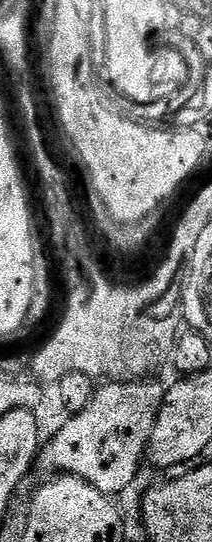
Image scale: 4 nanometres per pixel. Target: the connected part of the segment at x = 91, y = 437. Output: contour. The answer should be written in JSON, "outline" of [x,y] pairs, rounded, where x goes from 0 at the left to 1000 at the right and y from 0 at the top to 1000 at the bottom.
{"outline":[[[679,701],[665,705],[505,705],[472,710],[448,729],[401,745],[382,760],[330,766],[316,780],[198,817],[175,847],[179,865],[241,867],[264,876],[340,875],[458,900],[509,915],[547,915],[575,904],[599,904],[637,889],[656,875],[656,858],[679,858],[693,823],[722,804],[722,790],[741,782],[741,768],[769,751],[774,707],[750,701]]]}

